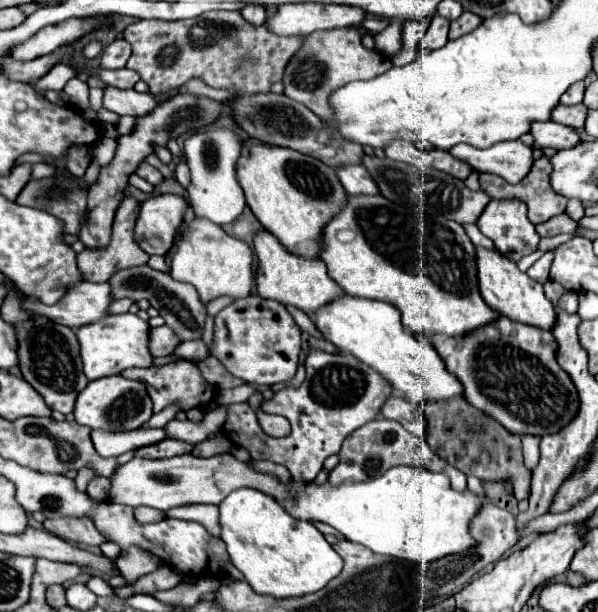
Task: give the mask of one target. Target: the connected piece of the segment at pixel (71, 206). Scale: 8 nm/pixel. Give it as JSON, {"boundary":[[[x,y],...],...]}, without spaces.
{"boundary":[[[70,173],[52,175],[48,179],[30,179],[20,191],[16,203],[42,209],[64,221],[64,231],[76,235],[80,231],[88,201],[88,187]]]}

